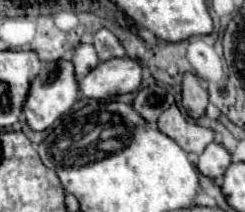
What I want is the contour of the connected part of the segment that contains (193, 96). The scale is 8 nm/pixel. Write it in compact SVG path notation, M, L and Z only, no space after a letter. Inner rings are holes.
M186 73L182 81L182 105L192 119L204 115L208 105L208 91L194 73Z

